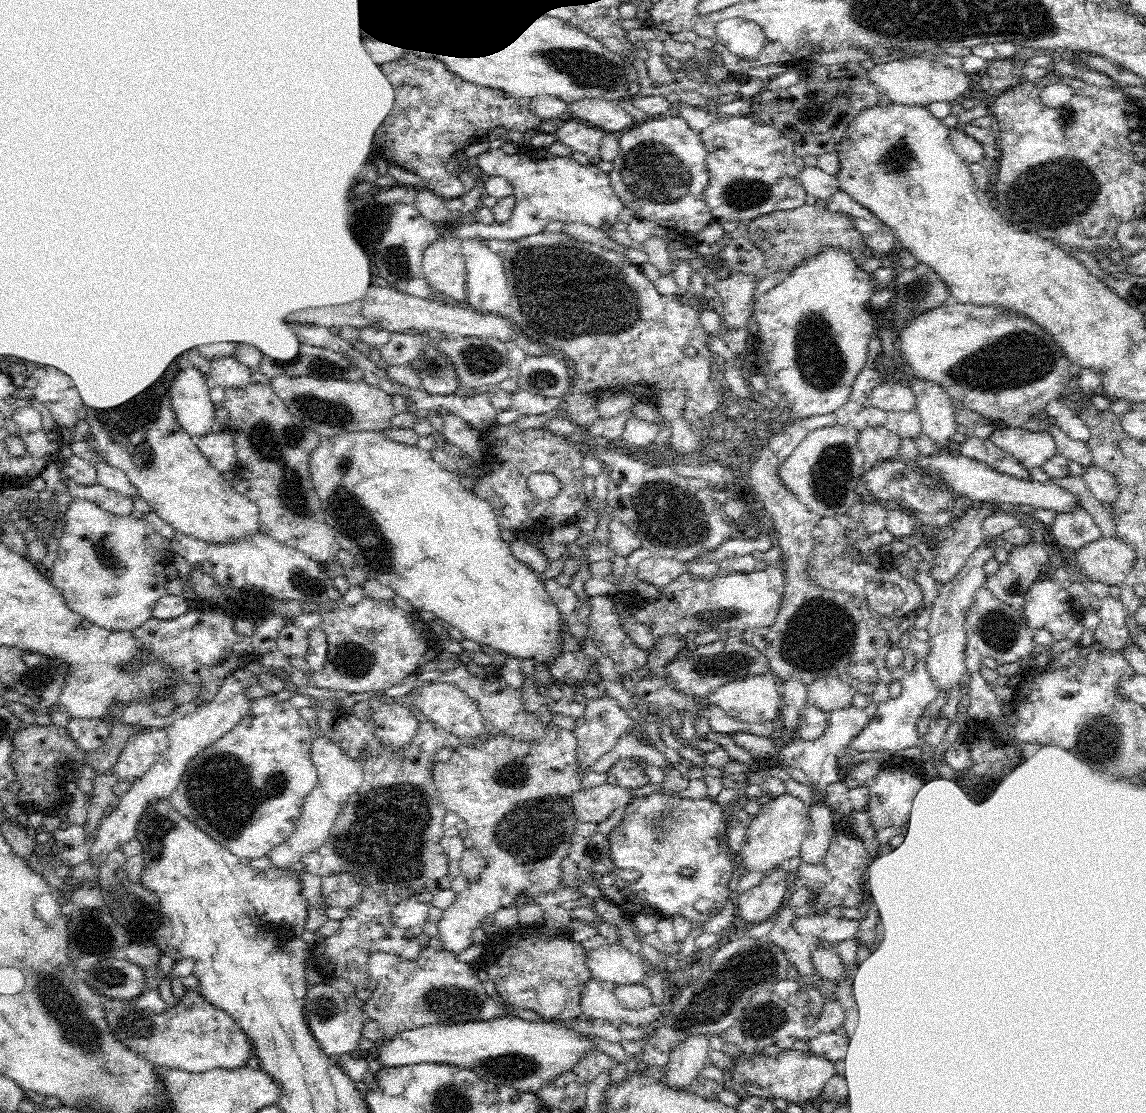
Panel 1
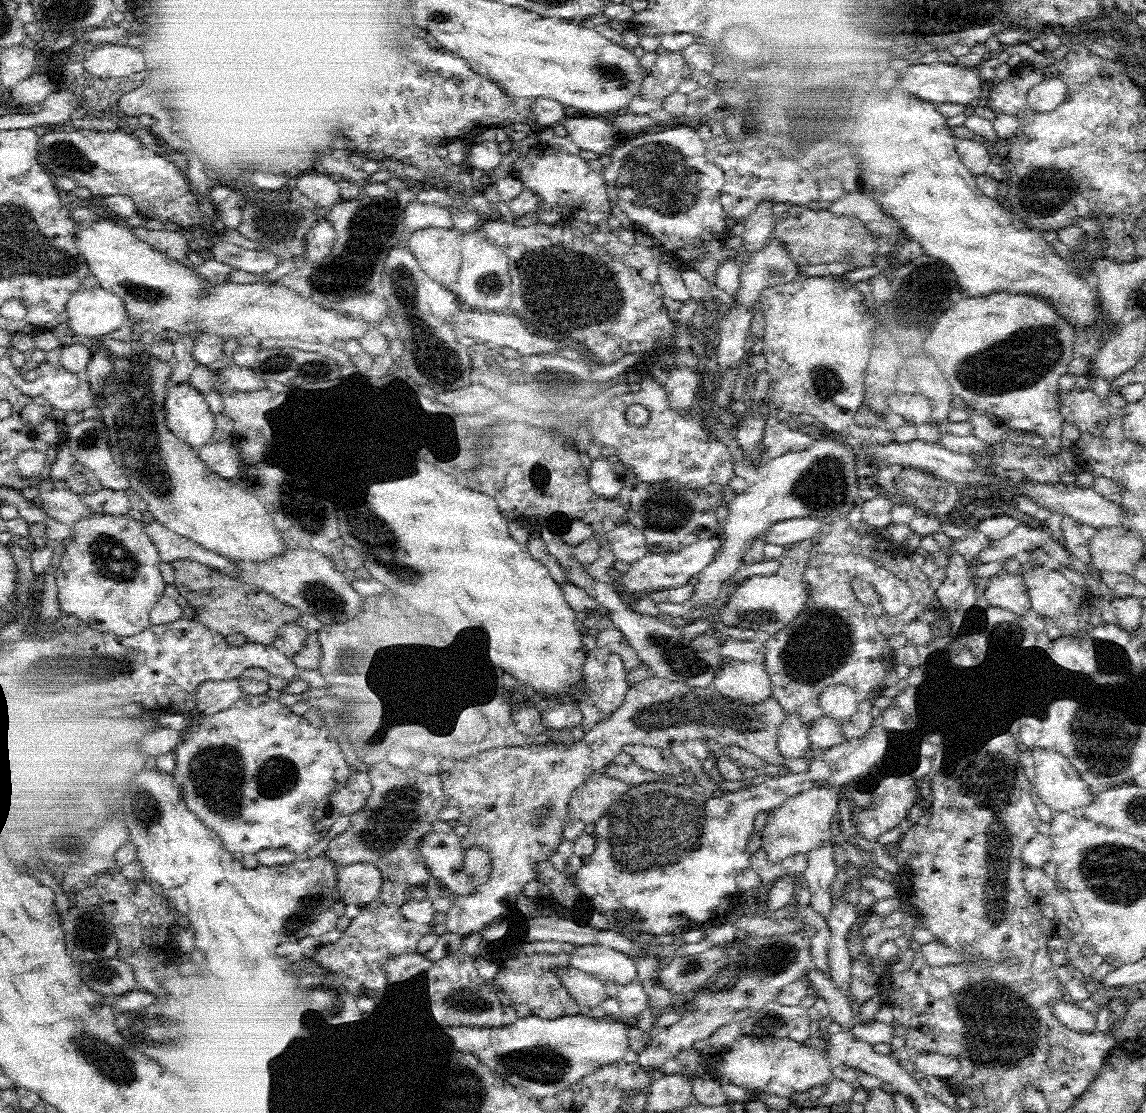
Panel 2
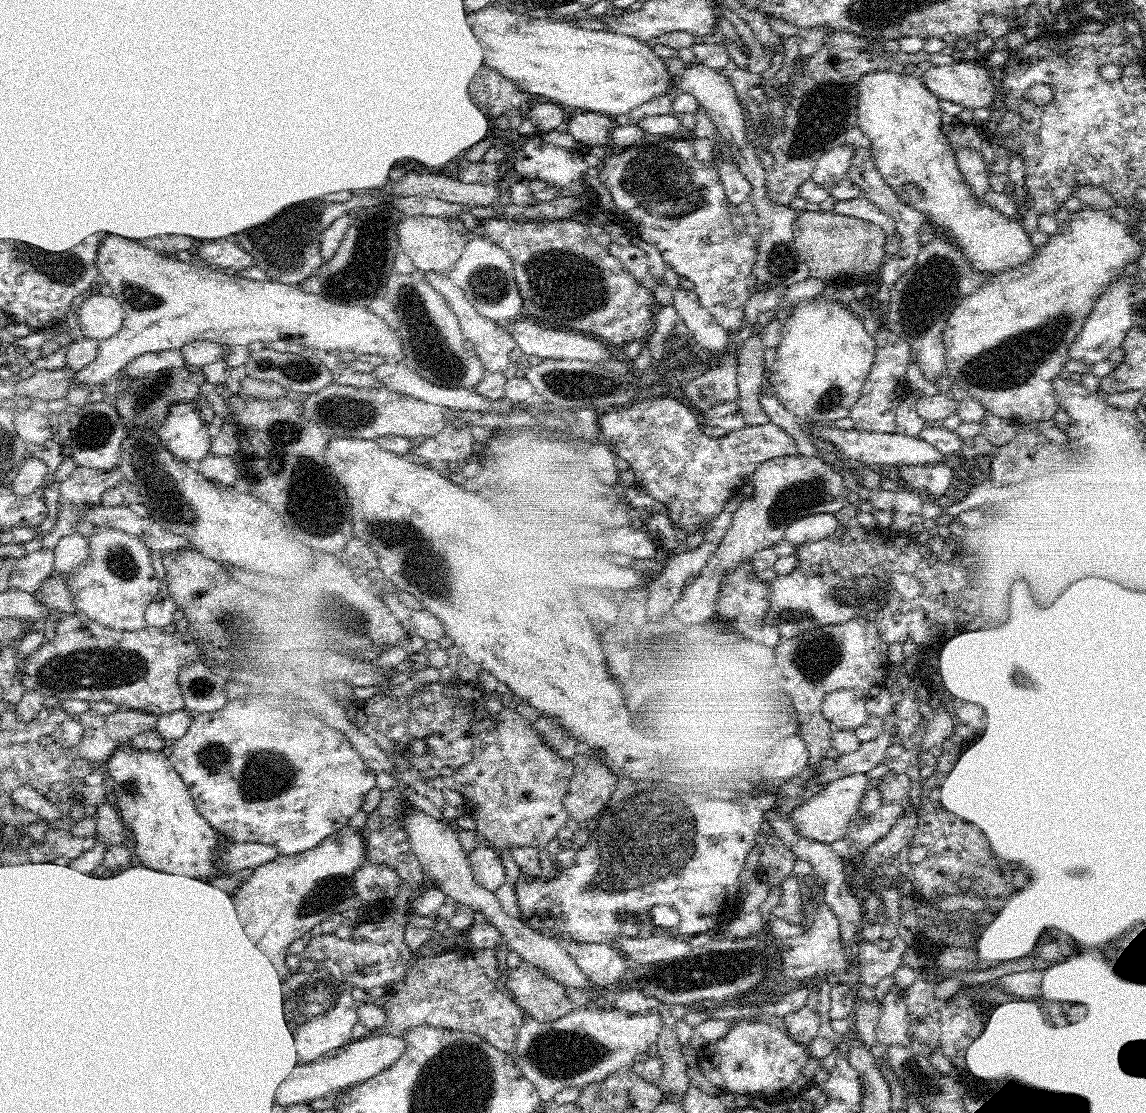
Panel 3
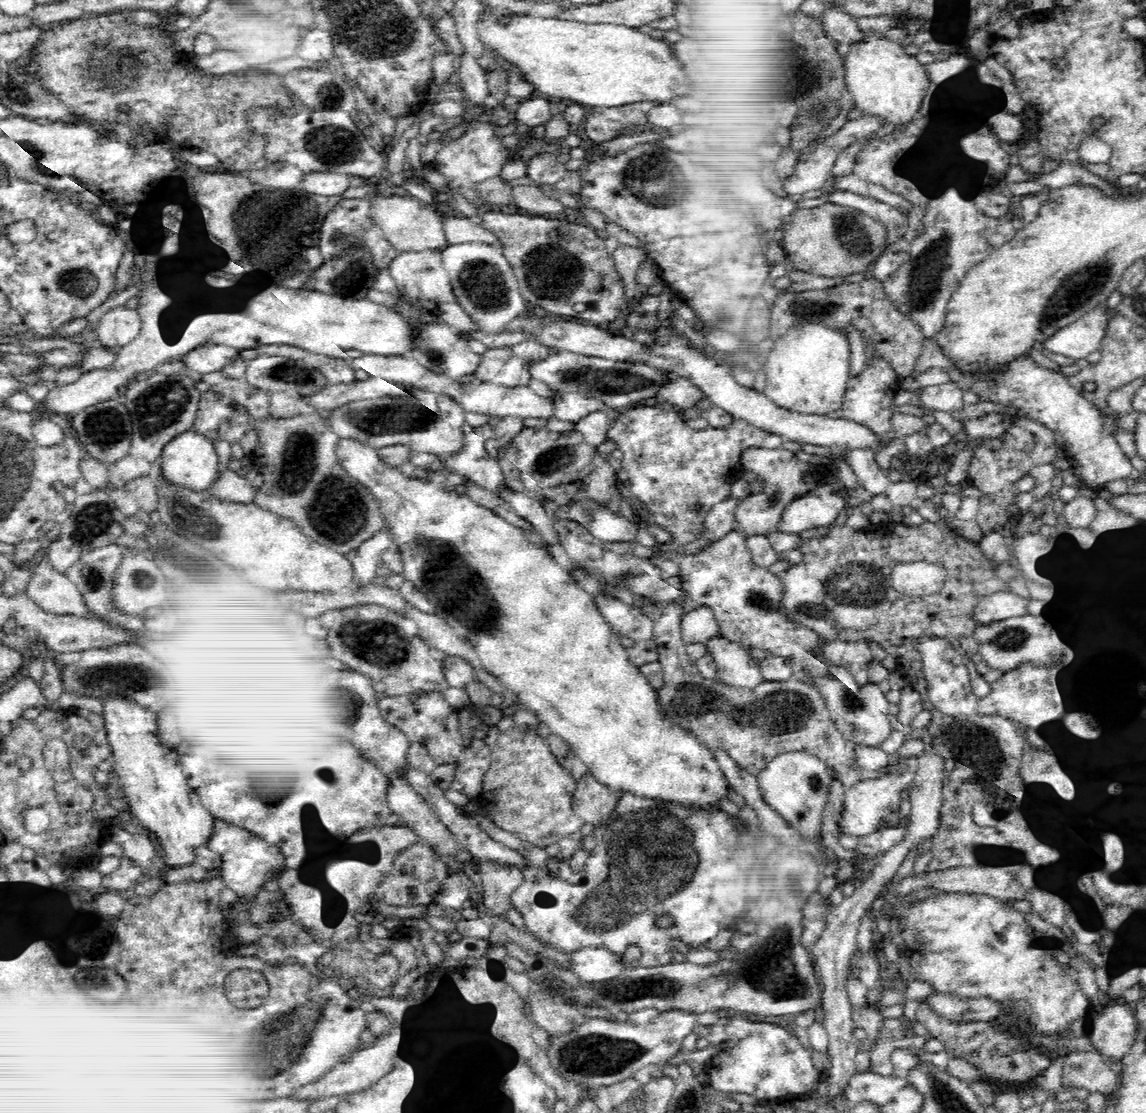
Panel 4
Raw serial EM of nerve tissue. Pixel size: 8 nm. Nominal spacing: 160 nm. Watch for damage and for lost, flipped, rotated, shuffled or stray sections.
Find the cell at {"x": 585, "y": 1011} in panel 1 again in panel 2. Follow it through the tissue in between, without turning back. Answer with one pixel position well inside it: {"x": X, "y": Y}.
{"x": 588, "y": 993}

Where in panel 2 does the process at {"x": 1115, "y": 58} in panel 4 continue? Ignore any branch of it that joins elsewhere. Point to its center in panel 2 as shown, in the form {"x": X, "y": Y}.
{"x": 1088, "y": 159}

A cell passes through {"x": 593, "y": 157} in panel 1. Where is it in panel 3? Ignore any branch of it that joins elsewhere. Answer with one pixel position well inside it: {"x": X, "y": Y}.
{"x": 592, "y": 129}

